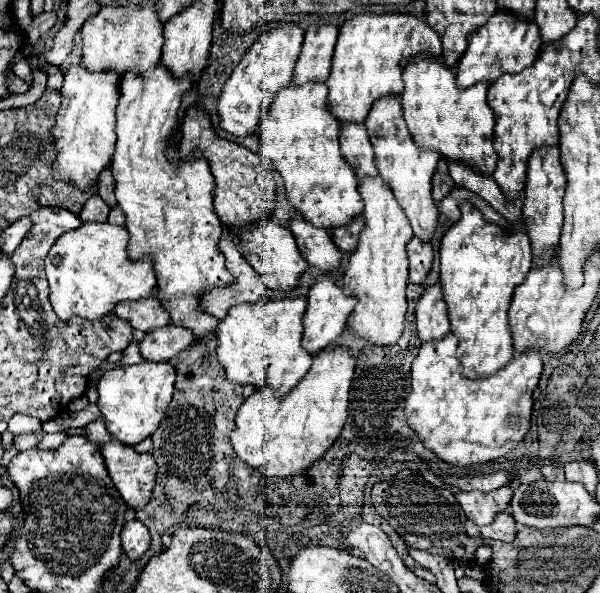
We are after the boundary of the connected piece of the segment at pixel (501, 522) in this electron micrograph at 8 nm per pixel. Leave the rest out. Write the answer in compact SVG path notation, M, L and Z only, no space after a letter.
M501 512L493 524L479 528L471 520L465 522L465 533L473 538L485 538L485 540L501 540L501 542L513 542L517 536L515 520L509 512Z

